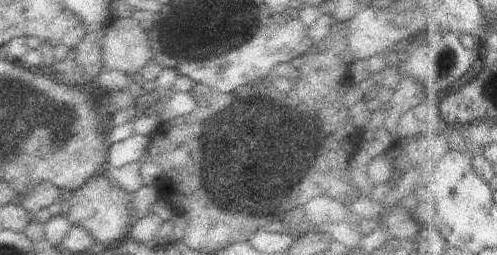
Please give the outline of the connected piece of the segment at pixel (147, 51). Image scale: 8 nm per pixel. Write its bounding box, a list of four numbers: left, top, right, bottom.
[100,17,152,78]

